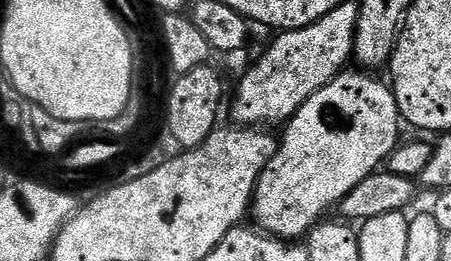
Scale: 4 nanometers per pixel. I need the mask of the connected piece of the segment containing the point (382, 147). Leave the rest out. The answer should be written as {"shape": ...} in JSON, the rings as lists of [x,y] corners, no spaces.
{"shape":[[[341,71],[322,91],[310,95],[306,103],[292,117],[291,121],[283,126],[284,138],[279,138],[276,153],[270,163],[262,171],[256,184],[256,192],[252,194],[250,217],[253,217],[255,228],[270,237],[278,237],[289,243],[297,239],[307,238],[308,234],[321,224],[327,209],[335,210],[343,197],[362,179],[377,172],[387,162],[388,156],[396,150],[401,142],[400,125],[402,118],[396,97],[391,88],[379,81],[379,76],[368,71],[348,73]]]}

